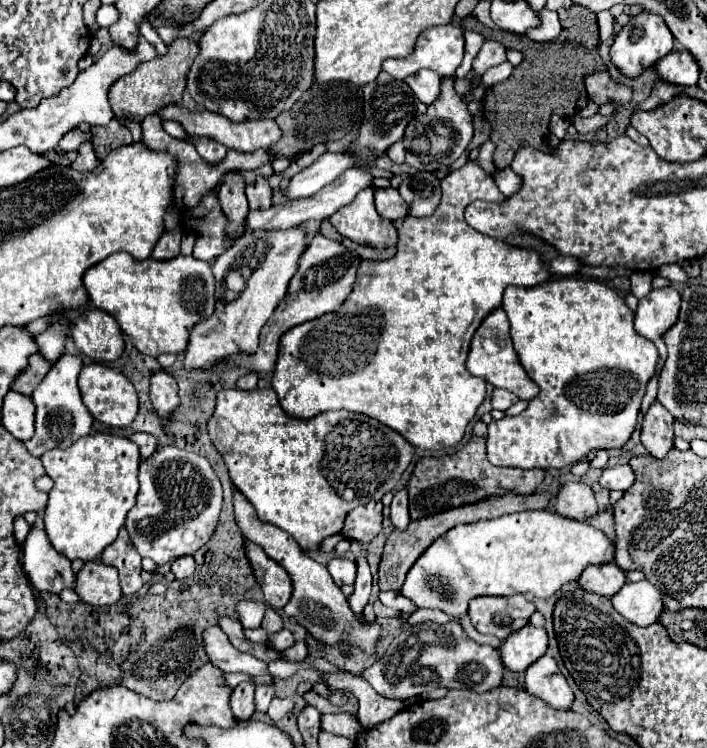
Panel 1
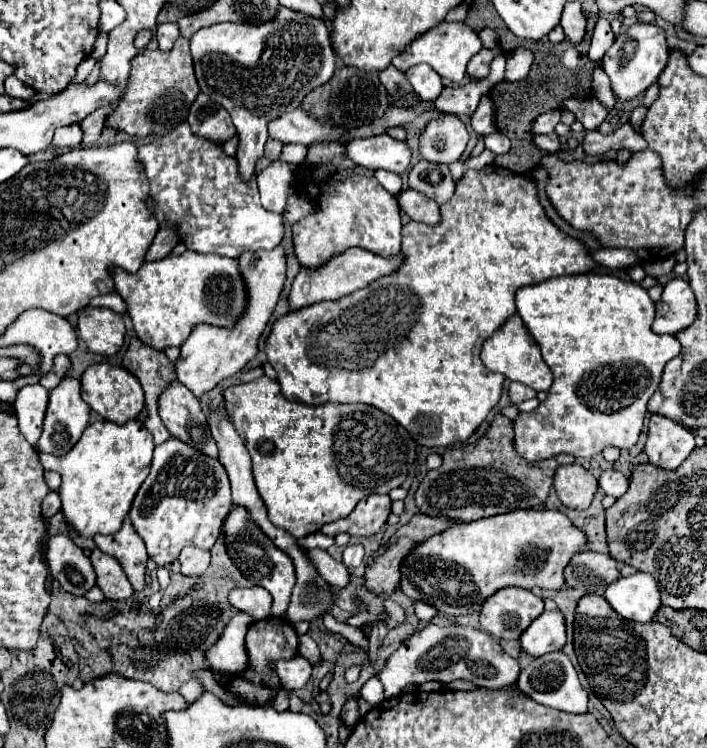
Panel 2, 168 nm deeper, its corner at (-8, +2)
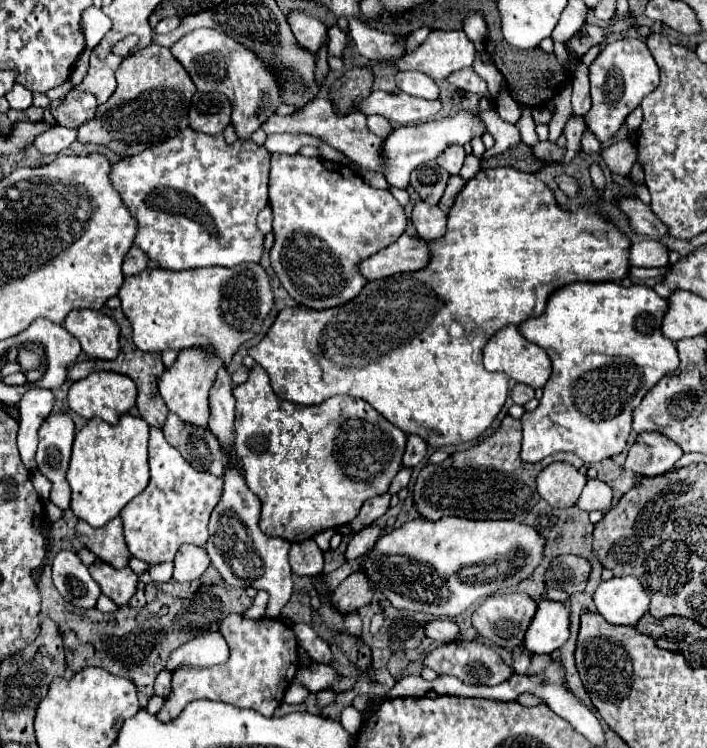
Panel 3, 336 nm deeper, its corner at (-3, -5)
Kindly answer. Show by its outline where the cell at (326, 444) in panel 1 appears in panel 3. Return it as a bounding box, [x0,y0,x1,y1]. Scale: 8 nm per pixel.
[232,365,408,543]

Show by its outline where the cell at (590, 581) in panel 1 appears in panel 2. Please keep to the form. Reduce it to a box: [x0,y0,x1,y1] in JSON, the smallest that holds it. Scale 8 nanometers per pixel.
[565,552,619,594]

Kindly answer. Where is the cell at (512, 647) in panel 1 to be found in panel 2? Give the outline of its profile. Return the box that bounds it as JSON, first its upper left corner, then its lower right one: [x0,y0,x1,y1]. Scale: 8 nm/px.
[521,608,565,656]

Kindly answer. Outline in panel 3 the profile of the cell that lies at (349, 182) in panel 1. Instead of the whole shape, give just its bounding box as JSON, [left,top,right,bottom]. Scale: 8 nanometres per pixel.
[112,127,270,269]

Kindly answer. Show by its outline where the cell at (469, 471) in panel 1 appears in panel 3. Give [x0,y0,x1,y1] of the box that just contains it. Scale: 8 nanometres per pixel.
[414,415,550,521]

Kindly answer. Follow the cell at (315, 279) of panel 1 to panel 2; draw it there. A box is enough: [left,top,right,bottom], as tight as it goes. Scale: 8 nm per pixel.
[289,248,405,310]

